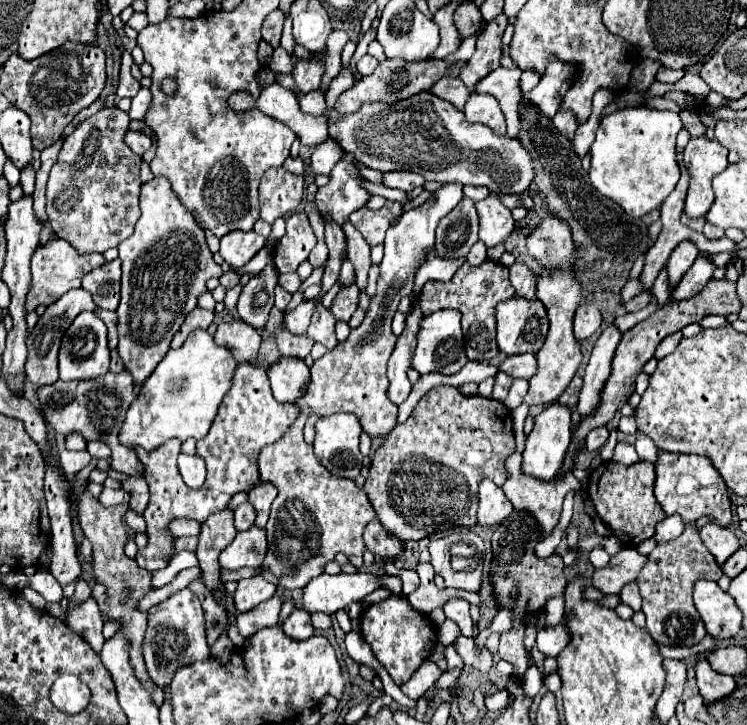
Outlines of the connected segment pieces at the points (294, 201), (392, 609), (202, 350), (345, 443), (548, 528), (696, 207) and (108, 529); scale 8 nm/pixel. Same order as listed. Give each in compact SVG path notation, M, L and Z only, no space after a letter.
M270 168L260 182L260 218L272 224L280 216L288 216L304 196L304 176Z
M404 594L390 596L388 600L380 604L372 604L360 618L362 624L362 636L370 644L372 652L380 660L380 664L388 670L392 680L400 686L418 670L424 658L428 658L428 652L432 650L432 644L436 644L436 628L430 622L428 616L416 612Z
M206 330L192 332L182 348L170 350L148 382L142 384L140 394L132 408L128 408L120 428L120 444L130 450L144 448L146 452L152 452L170 438L180 438L182 442L186 438L202 438L210 430L224 394L230 390L236 366L228 348L214 344L214 338Z
M340 412L332 414L324 420L316 422L316 438L314 438L314 452L318 462L332 474L342 476L342 478L356 478L362 468L362 454L360 454L360 434L362 434L362 424L354 414Z
M514 452L506 458L504 462L506 466L506 472L508 472L508 478L502 486L504 494L508 496L508 500L514 504L516 510L530 510L538 520L540 520L540 526L544 528L544 536L548 536L552 532L552 528L558 524L558 518L560 518L560 512L562 512L562 500L568 492L579 491L579 495L582 495L580 486L580 480L574 478L574 474L566 474L562 480L554 478L552 482L544 482L544 480L538 480L538 478L532 478L532 476L524 476L520 472L520 452Z
M706 136L692 138L684 148L684 162L690 172L690 188L684 212L690 218L704 216L712 206L712 178L728 166L728 150Z
M88 490L78 498L80 504L80 526L86 534L86 538L92 544L94 552L94 576L100 584L106 586L106 602L104 610L112 622L120 622L120 632L128 638L128 654L130 654L130 666L134 668L136 678L144 684L144 688L150 690L152 702L162 708L164 704L164 692L146 676L144 658L142 658L142 640L146 632L148 612L138 610L138 602L152 590L152 572L144 570L136 564L136 560L128 558L124 554L124 546L128 540L126 526L124 526L124 515L128 506L121 504L113 507L102 506Z

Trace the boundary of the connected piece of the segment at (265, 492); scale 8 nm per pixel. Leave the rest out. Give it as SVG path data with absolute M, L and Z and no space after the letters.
M264 484L260 488L252 488L248 492L248 502L254 506L256 510L256 526L264 528L268 522L268 514L270 514L270 504L276 498L276 488L272 484Z

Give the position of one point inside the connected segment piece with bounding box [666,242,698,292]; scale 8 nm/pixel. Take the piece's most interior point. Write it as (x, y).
(683, 256)

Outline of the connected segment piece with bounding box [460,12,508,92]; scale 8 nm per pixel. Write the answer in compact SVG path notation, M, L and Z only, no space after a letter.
M502 12L492 22L488 22L486 30L478 36L474 56L468 60L468 64L460 72L460 80L464 80L470 92L474 92L474 84L478 80L482 80L484 76L488 76L492 70L500 66L502 36L506 26L508 26L508 16Z

